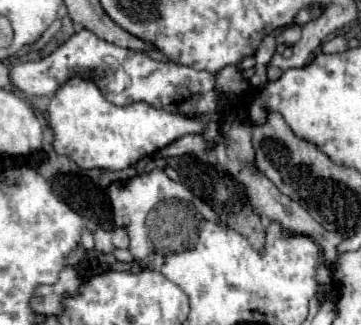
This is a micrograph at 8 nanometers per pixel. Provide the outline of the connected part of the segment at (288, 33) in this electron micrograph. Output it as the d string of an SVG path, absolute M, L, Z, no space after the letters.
M292 25L292 27L288 27L286 31L282 31L282 33L278 33L278 37L276 37L276 43L278 45L294 45L298 39L300 39L300 31L302 31L302 27L298 27L298 25Z

